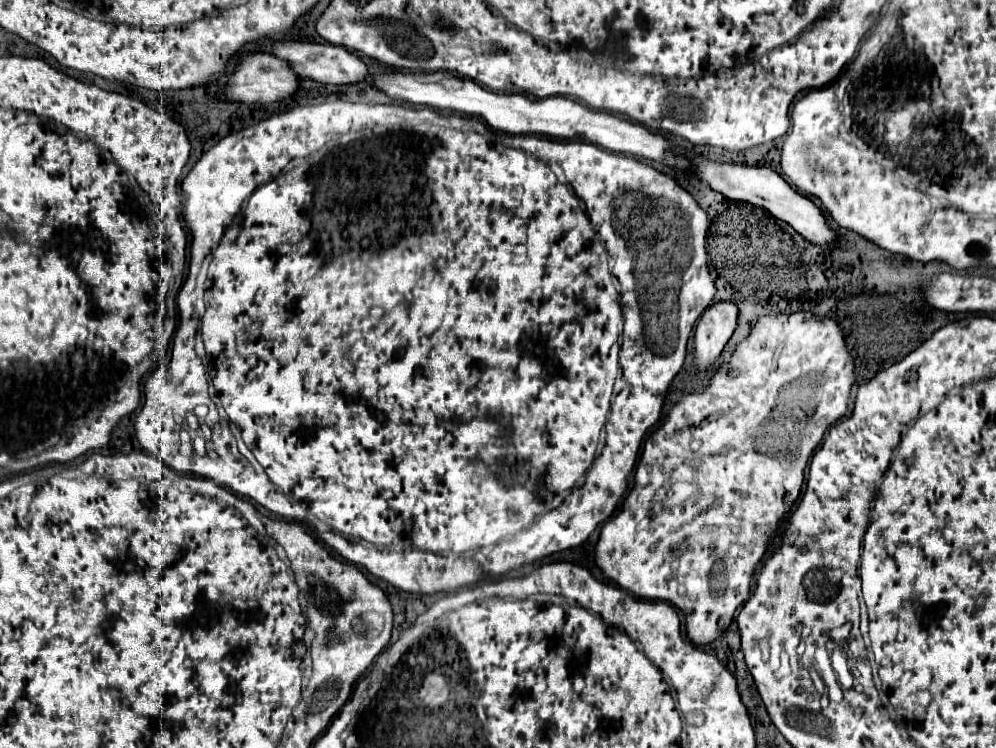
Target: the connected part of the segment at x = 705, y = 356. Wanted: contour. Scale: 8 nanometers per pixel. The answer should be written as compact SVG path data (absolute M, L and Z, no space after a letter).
M715 302L699 318L695 330L695 366L699 374L709 374L713 362L725 348L737 324L737 306L733 302Z

